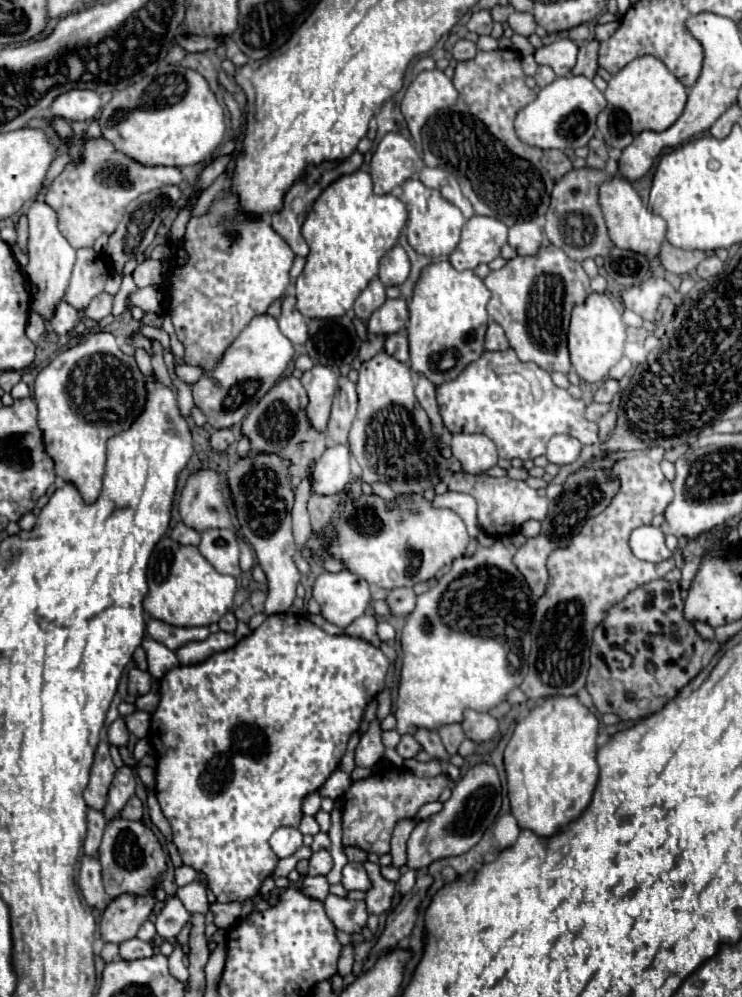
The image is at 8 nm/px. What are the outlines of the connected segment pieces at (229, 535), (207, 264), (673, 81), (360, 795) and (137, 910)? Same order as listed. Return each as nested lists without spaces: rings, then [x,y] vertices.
[[[208,529],[198,545],[200,553],[214,565],[218,573],[240,577],[238,539],[230,529]]]
[[[232,193],[216,199],[206,215],[188,221],[184,247],[190,253],[190,261],[182,269],[174,267],[166,279],[170,317],[186,349],[186,363],[212,369],[248,321],[266,313],[284,295],[290,285],[288,273],[294,253],[270,227],[268,219],[244,215]]]
[[[638,57],[634,61],[630,61],[624,69],[620,69],[620,73],[616,73],[610,81],[608,81],[608,89],[604,91],[604,97],[608,101],[608,105],[600,111],[598,115],[598,129],[604,135],[604,141],[608,147],[616,147],[616,149],[624,149],[632,143],[632,139],[636,135],[640,135],[642,131],[664,131],[670,129],[678,117],[684,111],[686,105],[686,89],[684,85],[666,69],[666,65],[662,61],[658,61],[656,57]]]
[[[404,767],[354,781],[346,791],[346,795],[342,797],[344,803],[342,845],[354,845],[364,849],[366,853],[376,853],[376,855],[390,853],[390,837],[394,825],[400,819],[406,817],[412,819],[420,805],[428,801],[436,801],[446,785],[448,785],[448,777],[444,773],[436,777],[416,777]]]
[[[122,895],[114,899],[100,921],[100,937],[104,943],[116,943],[134,939],[138,927],[148,919],[148,915],[154,909],[154,895],[146,897],[132,897]]]

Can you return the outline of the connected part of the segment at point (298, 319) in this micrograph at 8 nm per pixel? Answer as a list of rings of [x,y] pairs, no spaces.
[[[284,295],[282,297],[282,315],[278,319],[278,325],[280,325],[280,331],[294,345],[306,343],[306,339],[308,339],[308,327],[306,327],[306,319],[296,309],[296,297],[294,295]]]

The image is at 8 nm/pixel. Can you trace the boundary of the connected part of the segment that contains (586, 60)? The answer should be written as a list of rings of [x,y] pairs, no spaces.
[[[596,39],[580,45],[578,63],[574,65],[572,73],[592,79],[596,75],[596,69],[598,69],[598,49],[600,49],[600,41],[596,41]]]

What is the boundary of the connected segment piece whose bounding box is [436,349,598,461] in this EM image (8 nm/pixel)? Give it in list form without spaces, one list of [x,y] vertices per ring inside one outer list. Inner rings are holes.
[[[512,349],[506,351],[484,351],[478,361],[468,365],[454,381],[444,383],[436,389],[436,399],[440,405],[440,415],[444,427],[450,433],[484,433],[488,435],[502,459],[536,459],[538,455],[546,453],[546,445],[550,437],[564,433],[576,437],[582,445],[592,445],[598,441],[598,425],[584,419],[584,399],[574,399],[568,389],[560,389],[552,383],[550,373],[540,369],[536,363],[524,363],[516,357]]]

